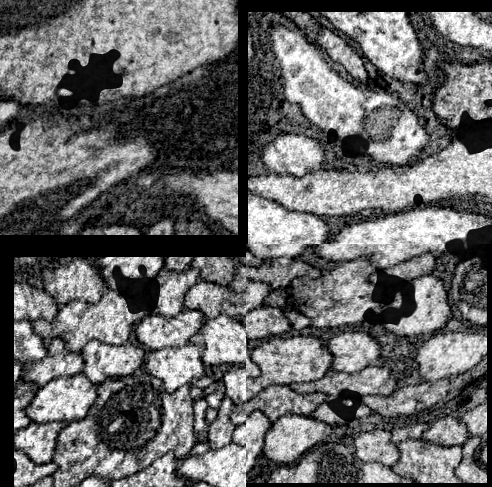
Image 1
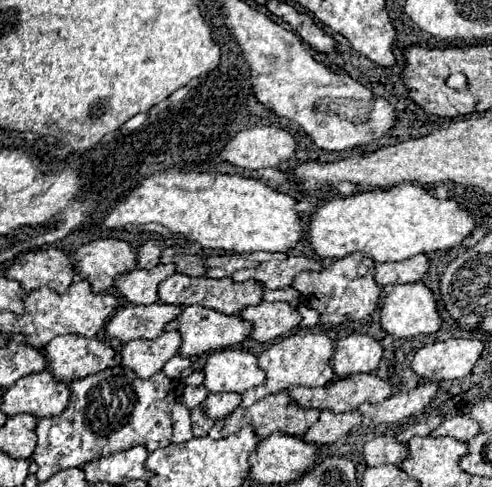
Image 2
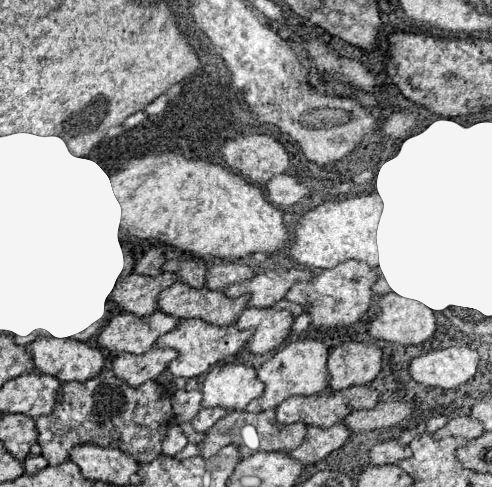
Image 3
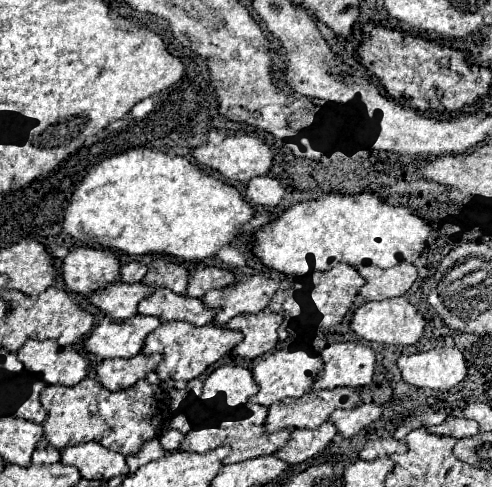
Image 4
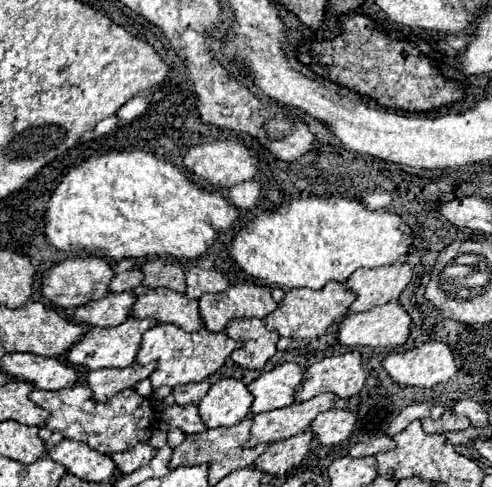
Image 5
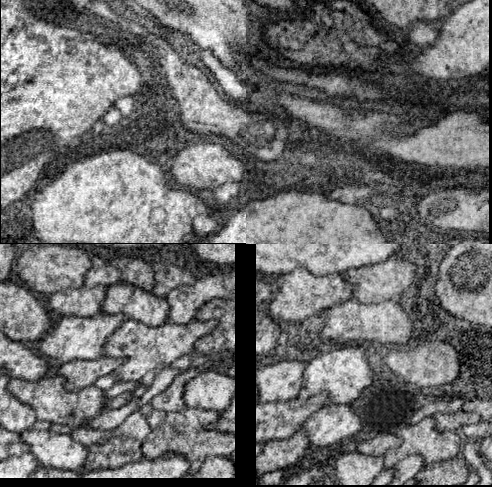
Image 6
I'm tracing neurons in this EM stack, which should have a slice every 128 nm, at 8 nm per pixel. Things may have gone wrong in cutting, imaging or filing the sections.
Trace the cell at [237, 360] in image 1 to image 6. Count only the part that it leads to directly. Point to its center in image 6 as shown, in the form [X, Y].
[145, 348]

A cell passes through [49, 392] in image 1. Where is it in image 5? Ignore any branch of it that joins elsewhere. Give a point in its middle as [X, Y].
[10, 404]

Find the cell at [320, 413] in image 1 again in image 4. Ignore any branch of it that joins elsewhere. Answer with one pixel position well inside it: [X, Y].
[304, 445]

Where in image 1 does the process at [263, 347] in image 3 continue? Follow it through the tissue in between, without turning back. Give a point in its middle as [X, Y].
[266, 322]

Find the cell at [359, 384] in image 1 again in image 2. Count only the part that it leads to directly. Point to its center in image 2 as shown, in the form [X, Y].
[344, 395]

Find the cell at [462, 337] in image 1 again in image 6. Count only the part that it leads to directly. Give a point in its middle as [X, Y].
[433, 365]

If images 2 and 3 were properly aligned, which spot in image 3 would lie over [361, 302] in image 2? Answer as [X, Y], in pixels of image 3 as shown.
[363, 308]

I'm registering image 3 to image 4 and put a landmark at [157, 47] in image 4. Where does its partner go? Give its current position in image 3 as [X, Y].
[157, 46]

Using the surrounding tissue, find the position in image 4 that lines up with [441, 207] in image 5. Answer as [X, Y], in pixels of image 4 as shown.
[438, 203]

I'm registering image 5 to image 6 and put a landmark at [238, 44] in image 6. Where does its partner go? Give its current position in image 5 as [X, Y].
[236, 40]

